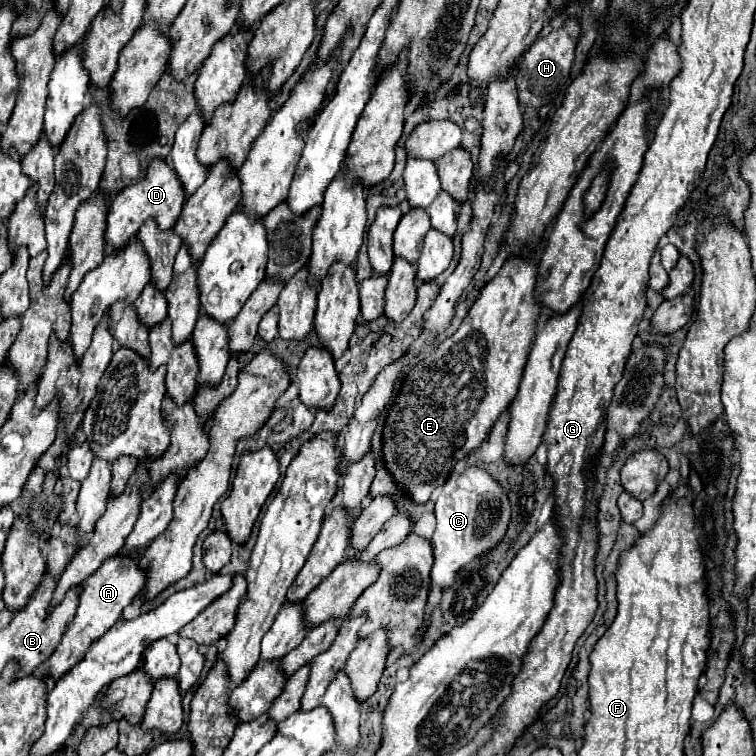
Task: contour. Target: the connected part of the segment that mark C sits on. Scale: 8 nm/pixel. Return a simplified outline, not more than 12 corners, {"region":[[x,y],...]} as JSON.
{"region":[[484,468],[452,472],[436,500],[432,584],[502,542],[508,490]]}

